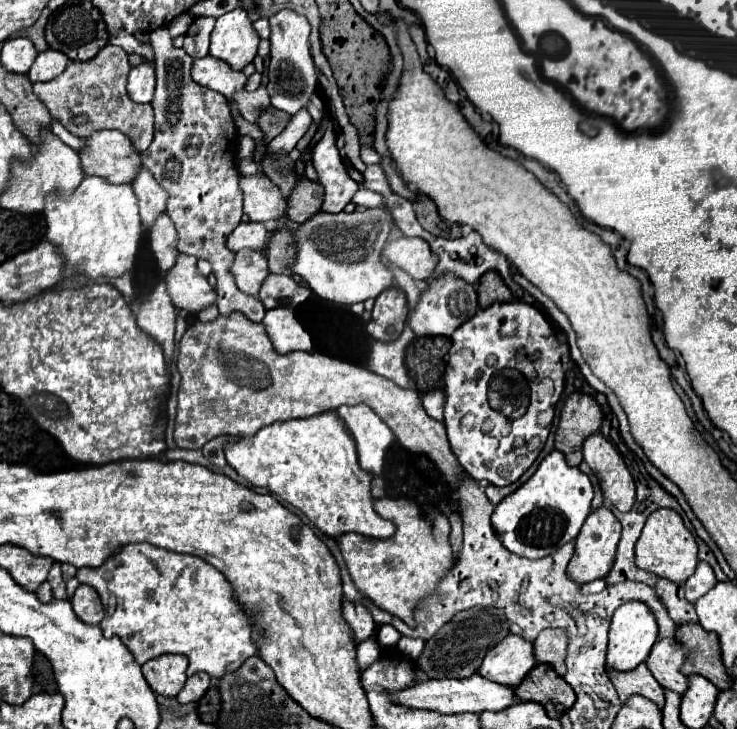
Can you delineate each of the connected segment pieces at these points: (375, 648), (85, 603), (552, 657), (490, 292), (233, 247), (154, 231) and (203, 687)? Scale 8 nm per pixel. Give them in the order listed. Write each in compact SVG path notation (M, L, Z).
M375 637L361 641L357 645L357 663L361 665L361 669L367 669L375 659L379 659L379 651L381 651L381 647L375 641Z
M79 585L79 589L71 597L71 605L73 605L73 611L77 613L77 617L83 623L97 625L105 617L103 603L101 603L97 591L93 587L89 587L89 585Z
M545 629L533 641L533 657L537 663L551 665L557 675L565 673L567 633L563 629Z
M487 271L479 279L477 293L479 293L479 307L489 307L495 301L513 301L511 291L507 289L497 271Z
M239 223L239 227L235 227L235 231L227 237L227 249L233 253L237 253L239 249L263 251L269 237L271 231L267 231L263 223Z
M163 213L157 219L155 227L149 229L149 245L157 257L159 269L163 273L173 269L175 259L179 255L179 249L177 249L177 231L175 231L175 225L169 219L169 215Z
M195 673L193 677L187 679L183 691L177 695L177 701L181 705L185 705L185 703L197 703L205 695L209 685L211 685L211 679L205 673Z

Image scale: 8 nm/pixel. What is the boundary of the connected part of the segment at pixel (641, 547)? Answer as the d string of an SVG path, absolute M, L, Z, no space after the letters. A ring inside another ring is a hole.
M663 509L663 511L655 511L655 515L647 519L643 533L635 543L635 563L643 571L649 571L657 577L665 577L675 583L689 579L689 575L697 567L697 543L693 535L687 531L687 527L683 525L679 513L675 513L673 509Z

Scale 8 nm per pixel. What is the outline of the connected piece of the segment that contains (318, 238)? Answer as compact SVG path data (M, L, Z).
M365 209L363 213L317 213L311 221L295 229L297 237L297 259L291 271L301 275L309 289L327 301L339 305L363 303L367 299L377 299L379 291L395 287L395 279L389 267L381 263L375 239L387 239L393 219L387 209Z

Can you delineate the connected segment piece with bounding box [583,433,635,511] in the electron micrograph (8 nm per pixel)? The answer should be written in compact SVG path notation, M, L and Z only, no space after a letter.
M595 433L583 443L583 459L597 475L605 501L619 511L629 511L635 503L635 481L617 449L601 433Z

